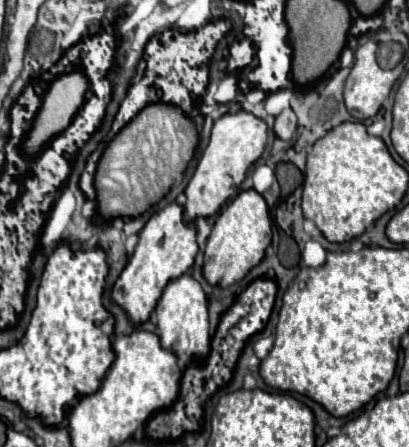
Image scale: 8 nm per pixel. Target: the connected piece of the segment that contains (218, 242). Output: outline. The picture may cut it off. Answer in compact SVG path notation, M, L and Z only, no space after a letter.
M249 189L241 191L217 217L203 251L203 277L209 285L231 287L239 283L265 255L271 243L271 217L265 199Z

